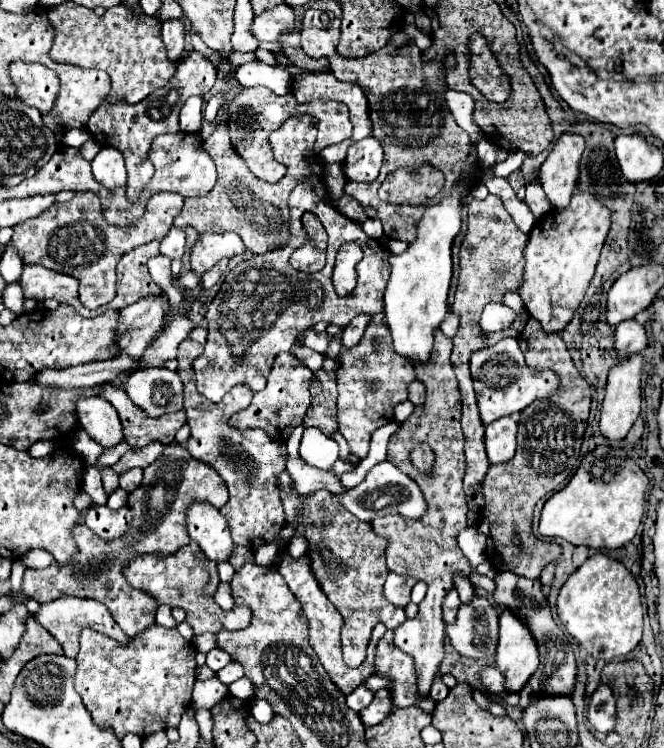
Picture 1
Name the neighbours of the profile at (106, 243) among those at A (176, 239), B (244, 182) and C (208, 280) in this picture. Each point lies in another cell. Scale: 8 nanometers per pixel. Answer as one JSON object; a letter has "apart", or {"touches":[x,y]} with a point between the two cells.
{"A":{"touches":[166,233]},"B":{"touches":[179,212]},"C":"apart"}

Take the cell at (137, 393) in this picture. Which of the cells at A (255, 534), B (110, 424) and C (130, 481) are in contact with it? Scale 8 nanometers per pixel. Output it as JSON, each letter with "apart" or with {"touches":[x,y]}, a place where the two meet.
{"A":{"touches":[183,388]},"B":"apart","C":"apart"}

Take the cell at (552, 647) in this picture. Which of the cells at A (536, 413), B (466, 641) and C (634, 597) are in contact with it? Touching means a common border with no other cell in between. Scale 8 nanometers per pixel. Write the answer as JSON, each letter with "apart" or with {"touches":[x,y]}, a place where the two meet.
{"A":{"touches":[518,574]},"B":{"touches":[494,605]},"C":{"touches":[565,631]}}

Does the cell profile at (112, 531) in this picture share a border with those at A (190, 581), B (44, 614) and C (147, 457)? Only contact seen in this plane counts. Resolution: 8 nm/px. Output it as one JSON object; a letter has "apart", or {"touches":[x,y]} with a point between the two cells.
{"A":"apart","B":"apart","C":"apart"}

